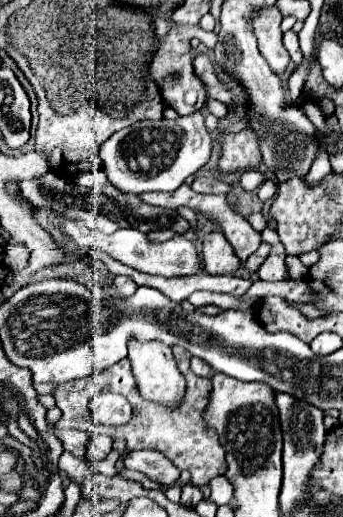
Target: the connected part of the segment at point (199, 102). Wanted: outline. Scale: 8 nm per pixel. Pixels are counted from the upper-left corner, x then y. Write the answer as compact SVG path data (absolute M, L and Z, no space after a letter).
M172 23L170 33L162 39L152 63L150 63L150 75L152 77L162 77L160 79L160 91L162 97L166 101L166 105L170 105L172 109L176 109L180 115L188 115L194 113L198 109L204 107L206 103L206 89L200 83L200 79L194 75L192 71L192 47L190 47L190 39L197 38L208 48L215 47L218 37L214 32L202 31L200 27L186 27L186 25L176 25Z

